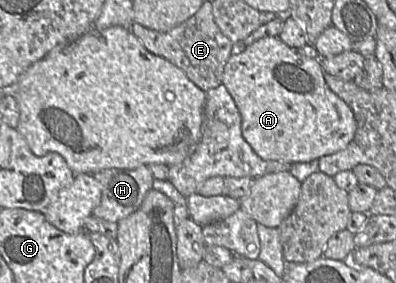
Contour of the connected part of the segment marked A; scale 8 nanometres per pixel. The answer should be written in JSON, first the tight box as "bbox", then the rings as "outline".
{"bbox":[222,37,356,164],"outline":[[[279,37],[259,39],[227,61],[222,85],[232,96],[241,115],[241,131],[245,141],[263,160],[290,164],[311,162],[344,149],[353,139],[356,120],[351,108],[328,87],[319,59],[298,53]]]}

